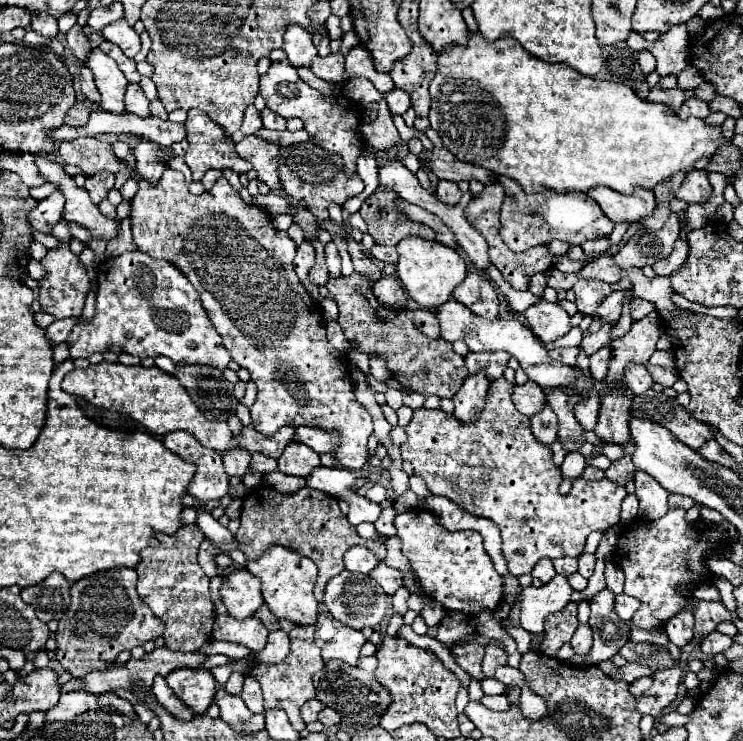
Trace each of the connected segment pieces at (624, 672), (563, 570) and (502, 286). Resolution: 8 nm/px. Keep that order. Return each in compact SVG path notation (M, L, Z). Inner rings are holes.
M625 663L623 667L619 667L617 669L617 673L613 673L611 677L613 679L623 679L623 681L627 681L627 683L633 683L635 679L639 679L639 677L645 677L645 675L653 675L653 669L651 667L647 667L647 665L641 665L641 663Z
M561 557L561 559L555 559L553 565L555 565L557 573L563 575L563 577L569 577L569 575L577 573L577 559L573 559L573 557Z
M495 269L495 275L489 275L493 281L495 281L495 285L497 285L497 289L501 291L501 295L509 301L509 307L513 309L513 311L517 311L517 313L523 313L527 307L531 307L531 305L535 305L535 303L539 303L541 301L541 297L537 297L537 295L533 295L531 291L517 291L517 289L513 289L505 279L503 279L503 275Z

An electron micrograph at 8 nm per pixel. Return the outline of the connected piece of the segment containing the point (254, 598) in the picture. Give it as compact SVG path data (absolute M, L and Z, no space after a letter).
M245 567L223 577L221 597L229 615L235 619L253 617L253 613L263 605L261 585Z

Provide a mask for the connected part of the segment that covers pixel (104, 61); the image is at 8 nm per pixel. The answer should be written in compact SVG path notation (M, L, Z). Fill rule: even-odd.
M93 49L93 53L85 63L93 69L95 85L101 93L101 109L115 115L127 113L123 99L125 99L125 89L129 81L119 71L117 63L105 53L101 53L101 49Z

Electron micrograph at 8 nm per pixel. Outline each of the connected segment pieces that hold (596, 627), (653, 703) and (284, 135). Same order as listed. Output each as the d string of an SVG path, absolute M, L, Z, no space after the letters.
M603 589L591 599L591 619L589 625L593 629L593 647L591 653L579 655L569 643L564 644L557 652L556 659L561 663L575 667L591 667L605 659L611 659L619 653L619 649L629 643L629 623L621 621L613 609L613 593Z
M667 645L671 657L675 659L673 667L667 669L659 669L653 675L653 685L649 691L645 691L645 695L641 695L637 699L637 709L641 713L649 713L653 717L659 717L661 711L673 703L675 695L677 695L677 687L681 683L683 671L679 667L679 659L681 659L681 649L677 645Z
M265 127L257 133L259 137L263 137L263 139L269 139L269 141L273 141L273 143L277 143L277 145L281 145L281 147L289 147L289 145L295 145L295 143L299 143L299 141L313 141L313 137L305 131L305 129L301 129L301 131L267 131Z

